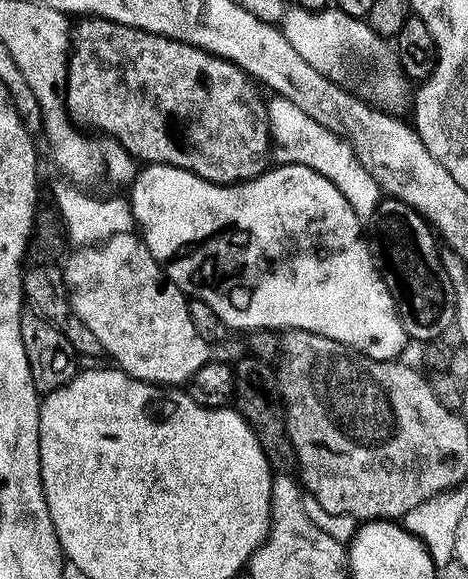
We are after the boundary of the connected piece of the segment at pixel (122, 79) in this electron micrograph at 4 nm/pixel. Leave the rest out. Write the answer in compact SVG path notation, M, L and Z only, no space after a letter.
M85 16L78 22L81 23L78 26L76 23L71 30L69 71L65 77L63 87L65 108L69 111L70 119L74 123L85 128L92 128L102 135L113 138L123 149L133 155L134 159L140 160L142 163L183 168L189 170L192 174L199 175L200 178L206 178L209 182L222 184L246 182L255 176L259 176L267 169L267 163L271 158L271 139L269 137L269 112L266 109L266 99L261 98L260 92L262 93L262 91L259 89L258 83L242 71L240 67L219 55L209 54L206 50L201 50L189 42L178 42L176 38L164 38L162 34L149 34L146 30L121 26L119 23L106 18Z

